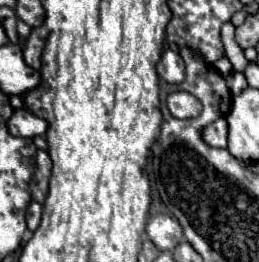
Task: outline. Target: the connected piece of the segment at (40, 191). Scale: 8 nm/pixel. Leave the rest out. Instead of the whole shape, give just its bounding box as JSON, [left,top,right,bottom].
[31,151,51,203]

